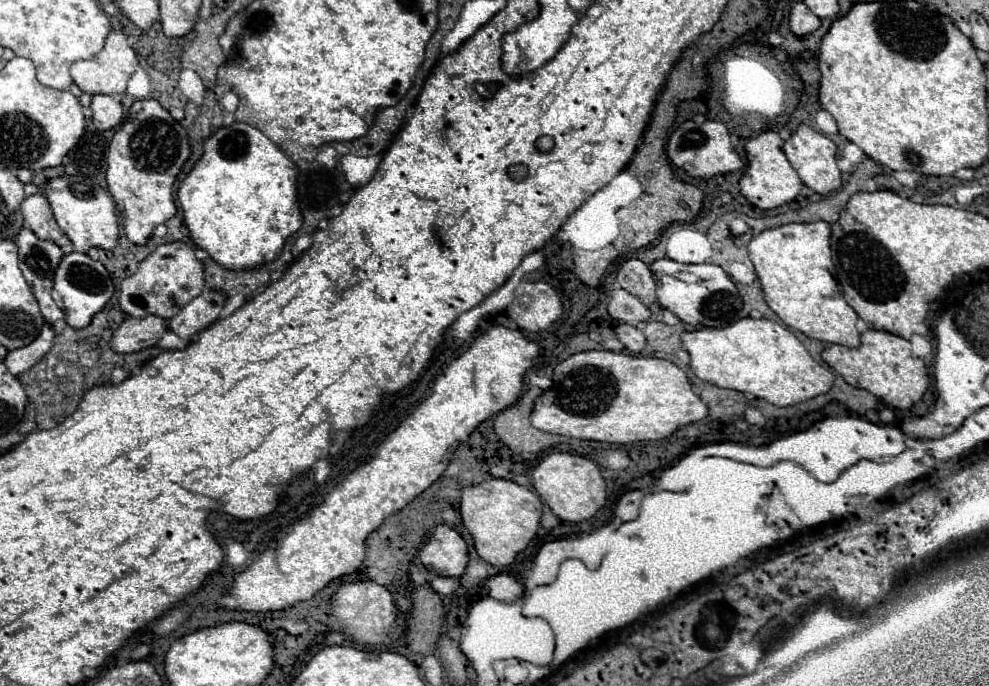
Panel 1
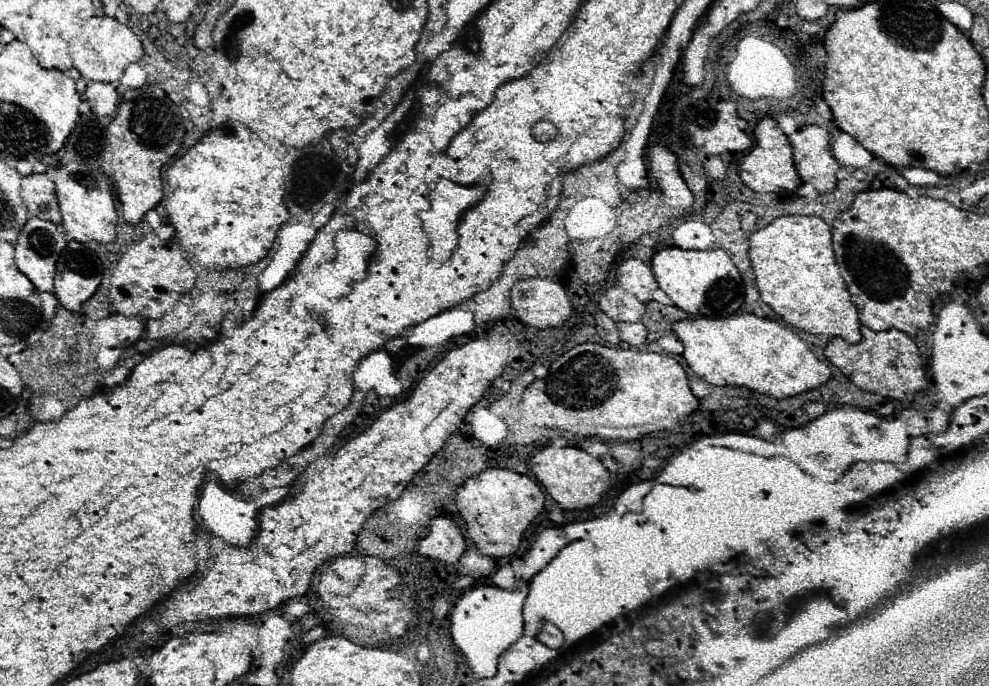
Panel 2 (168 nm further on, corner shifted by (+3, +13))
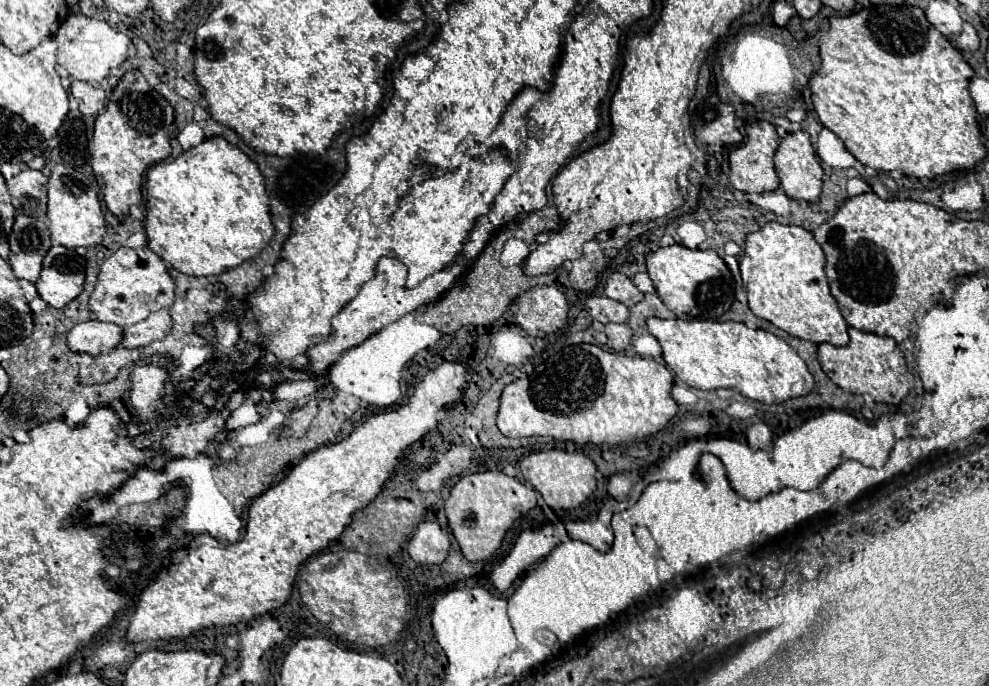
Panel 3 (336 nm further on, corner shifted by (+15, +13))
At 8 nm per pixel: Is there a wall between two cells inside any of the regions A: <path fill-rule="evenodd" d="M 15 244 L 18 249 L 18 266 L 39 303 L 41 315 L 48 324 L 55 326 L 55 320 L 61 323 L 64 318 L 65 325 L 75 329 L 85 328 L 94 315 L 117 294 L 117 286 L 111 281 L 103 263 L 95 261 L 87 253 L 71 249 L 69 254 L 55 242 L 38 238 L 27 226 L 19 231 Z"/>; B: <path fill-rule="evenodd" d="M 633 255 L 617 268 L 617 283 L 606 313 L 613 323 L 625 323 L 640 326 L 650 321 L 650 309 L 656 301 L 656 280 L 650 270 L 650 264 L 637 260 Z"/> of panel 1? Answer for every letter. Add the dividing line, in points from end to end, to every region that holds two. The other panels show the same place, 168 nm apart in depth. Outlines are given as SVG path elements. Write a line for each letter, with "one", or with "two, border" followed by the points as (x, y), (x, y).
A: two, border (65, 252), (54, 271), (51, 288), (51, 296), (59, 304), (64, 317)
B: two, border (615, 286), (617, 285), (632, 293), (648, 307)

